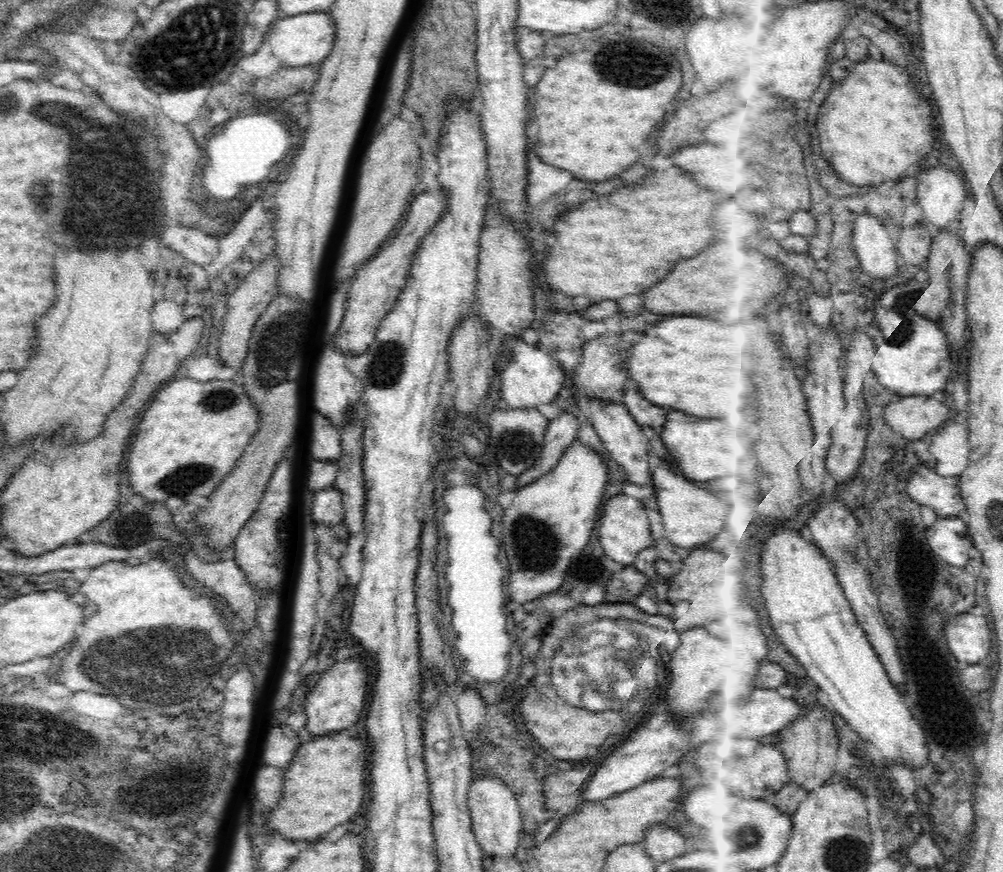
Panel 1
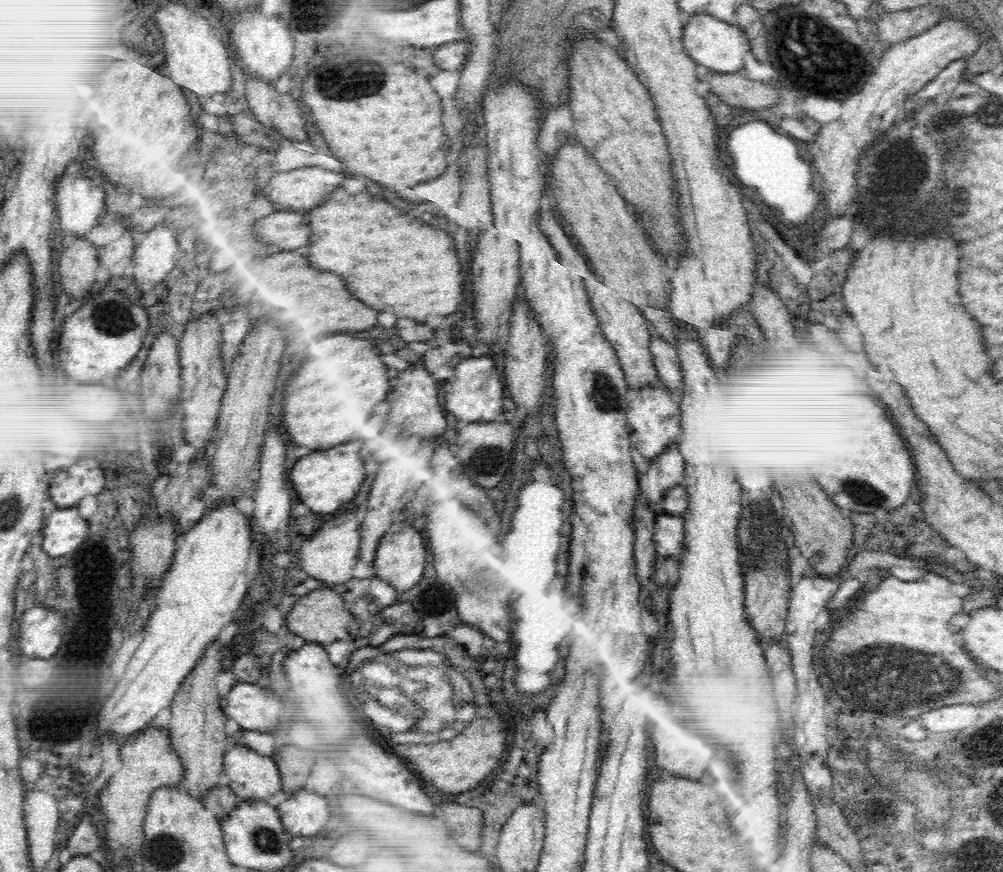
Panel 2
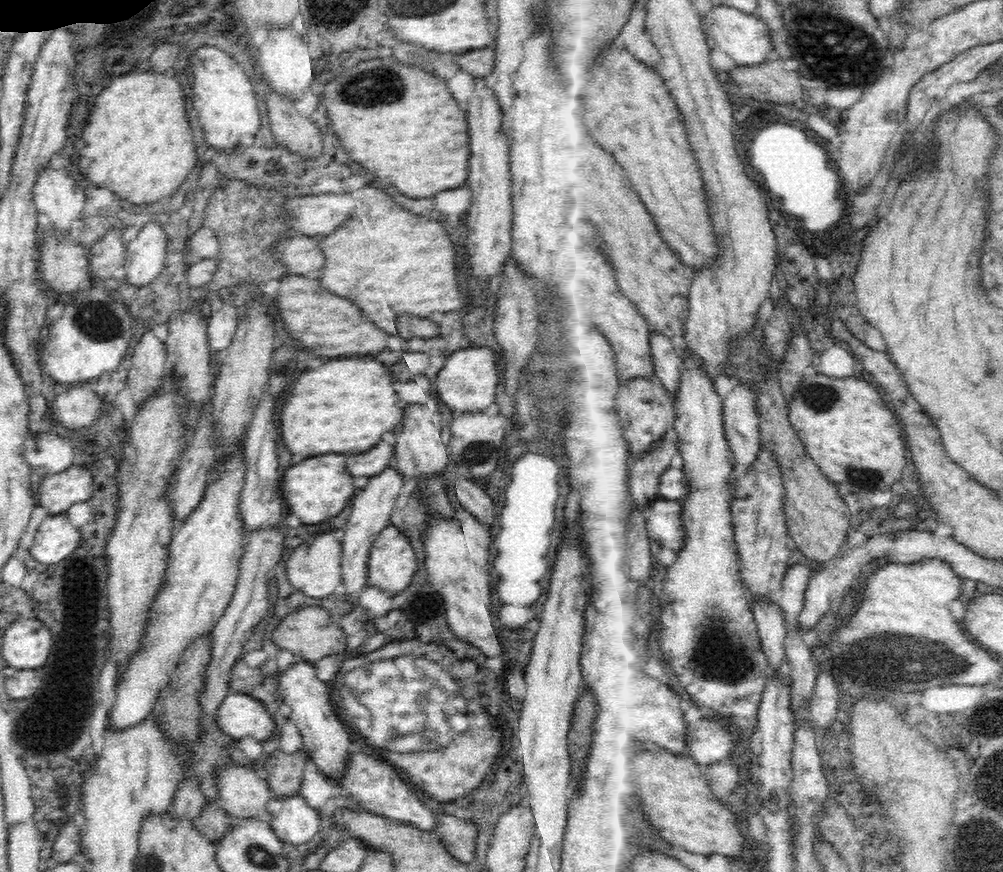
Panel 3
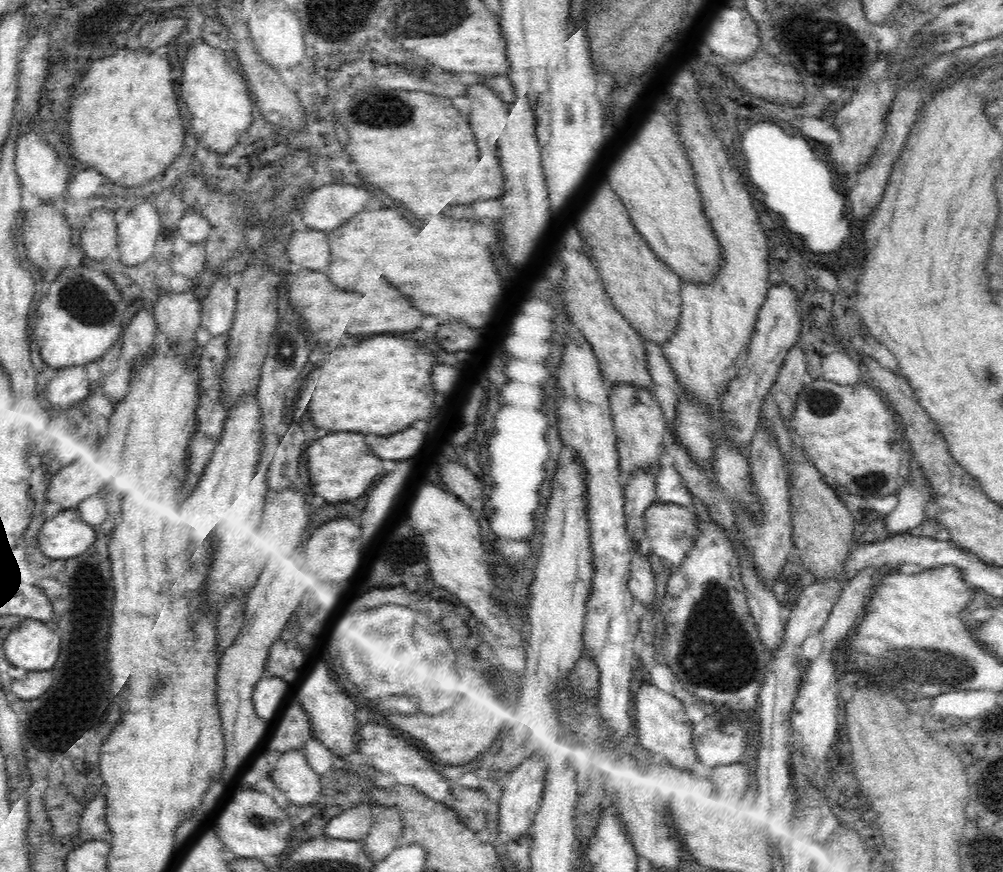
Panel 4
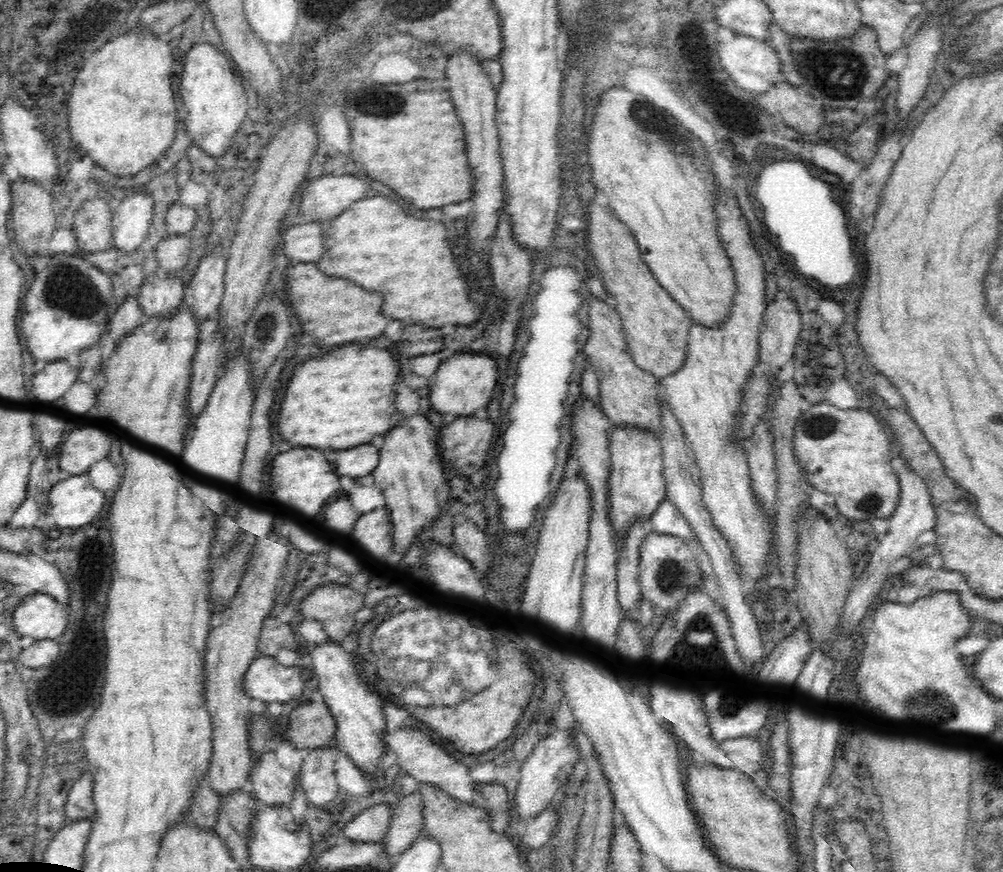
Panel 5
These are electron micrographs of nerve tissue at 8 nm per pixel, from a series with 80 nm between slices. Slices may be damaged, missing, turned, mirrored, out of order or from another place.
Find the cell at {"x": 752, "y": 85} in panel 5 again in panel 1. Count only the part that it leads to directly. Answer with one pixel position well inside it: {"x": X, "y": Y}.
{"x": 304, "y": 40}

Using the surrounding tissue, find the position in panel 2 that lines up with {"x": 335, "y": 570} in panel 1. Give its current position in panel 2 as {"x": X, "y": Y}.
{"x": 658, "y": 592}

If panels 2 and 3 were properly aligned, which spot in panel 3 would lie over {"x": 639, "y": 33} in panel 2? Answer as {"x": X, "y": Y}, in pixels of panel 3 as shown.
{"x": 653, "y": 22}

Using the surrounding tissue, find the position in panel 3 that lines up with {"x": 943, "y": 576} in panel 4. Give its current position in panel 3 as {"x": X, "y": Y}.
{"x": 943, "y": 571}

